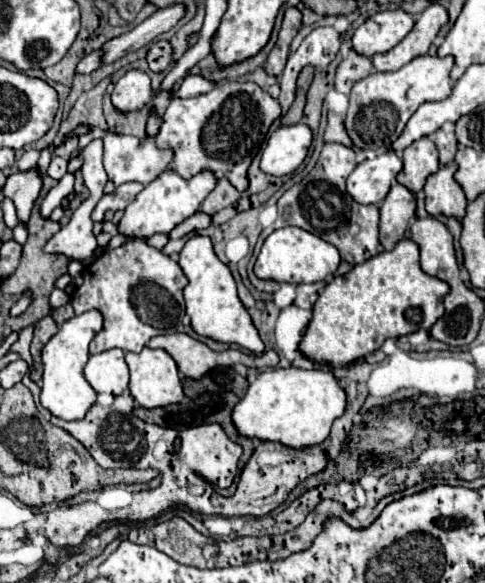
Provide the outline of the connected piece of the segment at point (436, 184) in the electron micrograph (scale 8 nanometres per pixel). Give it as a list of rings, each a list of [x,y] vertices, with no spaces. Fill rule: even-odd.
[[[445,164],[441,166],[435,174],[431,174],[427,178],[425,184],[425,210],[431,216],[453,216],[457,220],[461,220],[465,216],[465,206],[467,206],[467,198],[461,190],[461,186],[455,182],[453,174],[455,174],[457,166]]]

